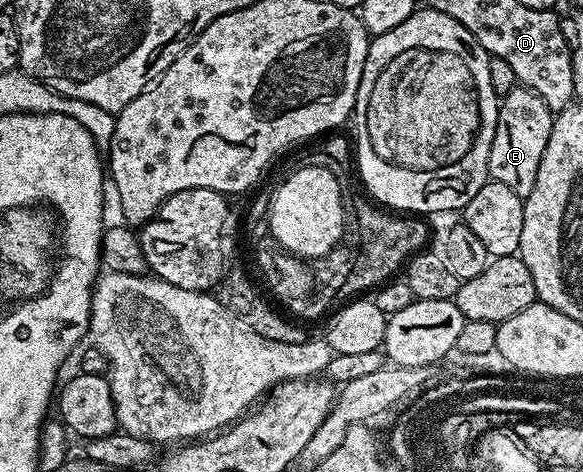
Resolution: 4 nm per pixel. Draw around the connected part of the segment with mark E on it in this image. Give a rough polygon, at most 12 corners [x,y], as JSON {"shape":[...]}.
{"shape":[[517,85],[502,96],[488,176],[526,197],[555,115]]}

